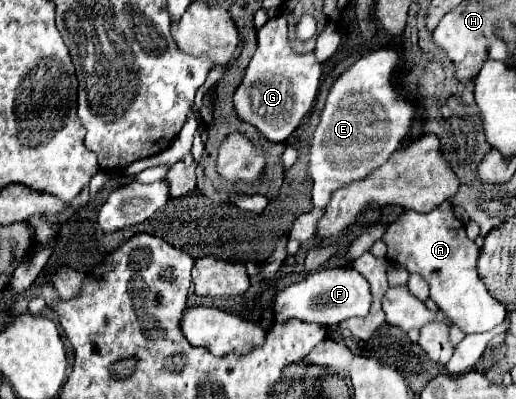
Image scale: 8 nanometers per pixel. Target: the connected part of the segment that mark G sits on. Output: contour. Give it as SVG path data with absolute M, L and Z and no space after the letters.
M283 17L269 19L257 33L257 51L251 57L243 81L235 89L233 107L239 121L253 125L273 143L283 143L311 111L321 79L321 65L313 53L297 55L287 37L287 21Z

